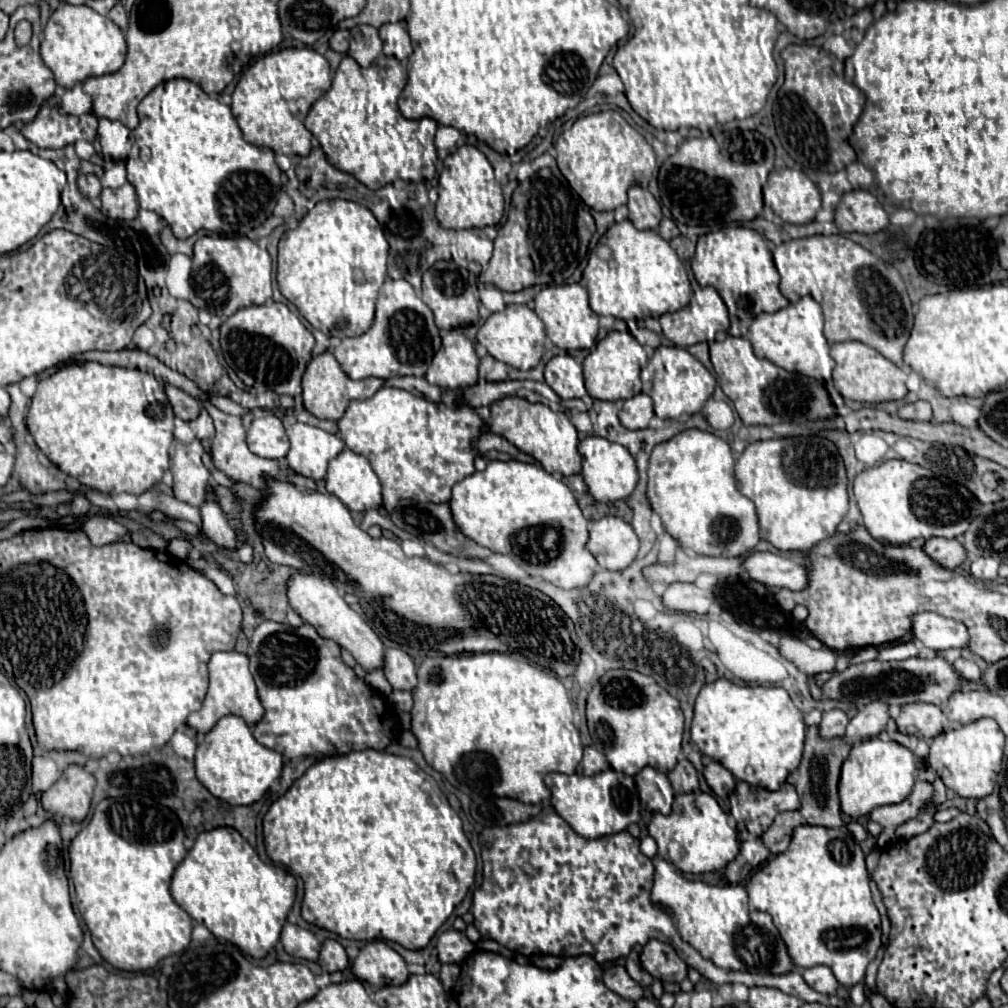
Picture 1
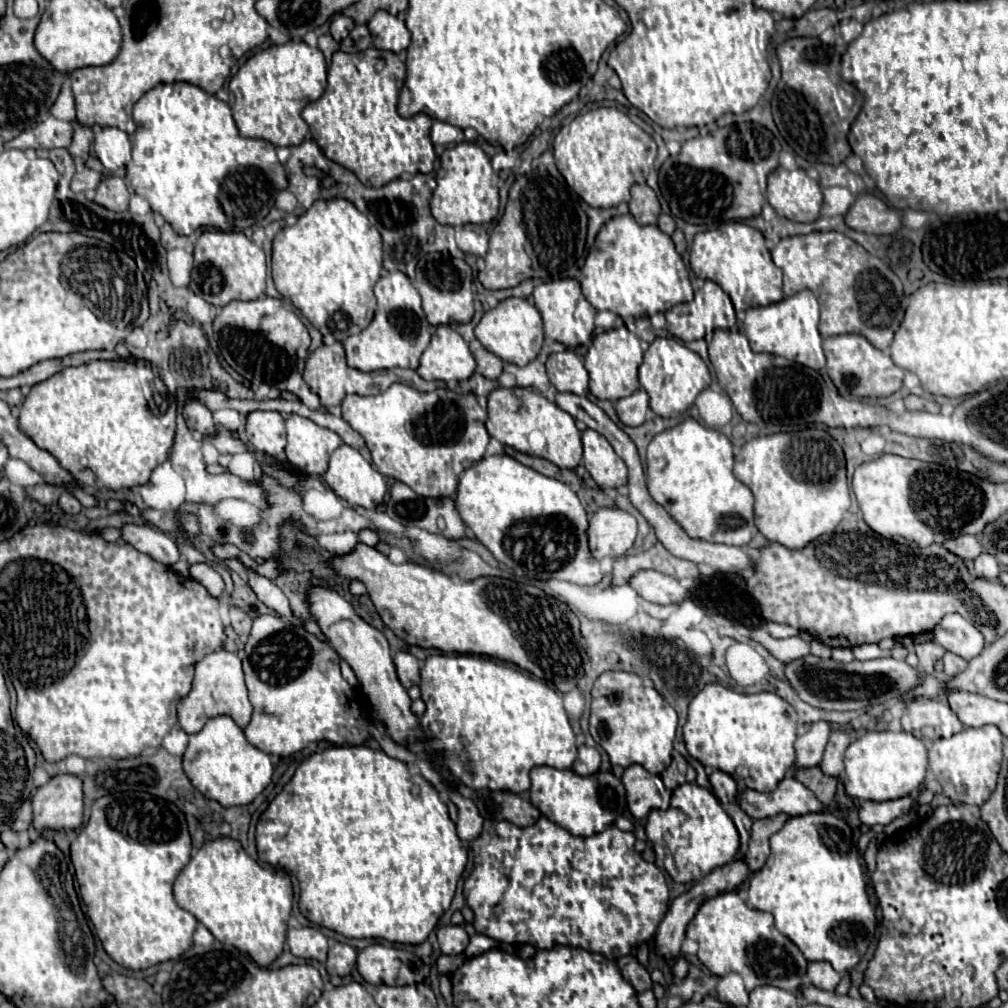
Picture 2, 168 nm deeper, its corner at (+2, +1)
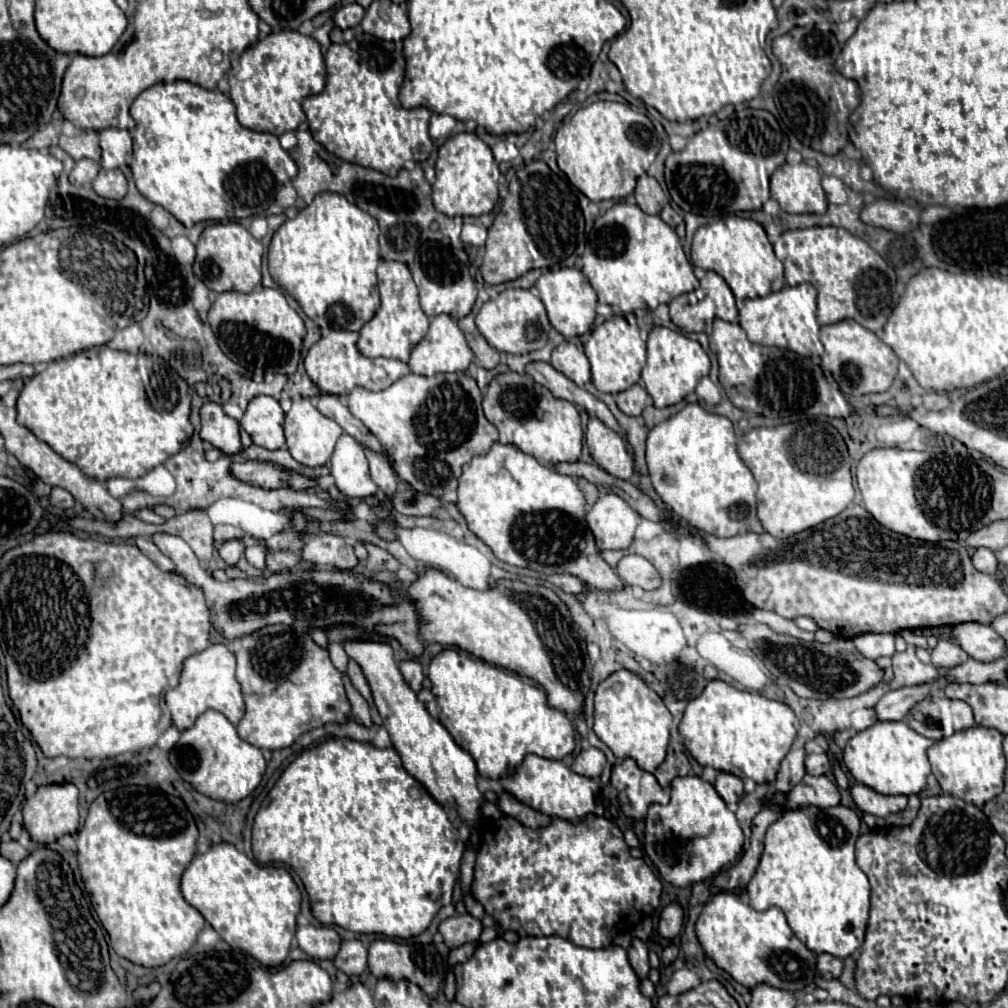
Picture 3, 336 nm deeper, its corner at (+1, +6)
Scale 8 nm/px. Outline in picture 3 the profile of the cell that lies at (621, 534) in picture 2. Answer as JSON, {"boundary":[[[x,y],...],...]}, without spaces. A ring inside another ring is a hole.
{"boundary":[[[607,492],[599,496],[585,516],[599,550],[619,550],[633,542],[635,528],[641,516],[617,494]]]}

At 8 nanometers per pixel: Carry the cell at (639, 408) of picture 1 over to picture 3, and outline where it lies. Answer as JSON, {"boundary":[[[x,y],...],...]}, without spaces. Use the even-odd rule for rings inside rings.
{"boundary":[[[633,384],[629,390],[615,394],[615,402],[617,402],[619,410],[629,416],[639,416],[643,412],[647,400],[649,400],[649,394],[645,392],[645,388],[641,384]]]}

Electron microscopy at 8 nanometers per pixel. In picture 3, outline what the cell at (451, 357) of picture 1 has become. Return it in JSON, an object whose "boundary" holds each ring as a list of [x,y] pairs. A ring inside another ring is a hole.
{"boundary":[[[441,314],[431,320],[427,336],[415,346],[407,364],[409,364],[411,372],[415,372],[415,374],[433,376],[437,372],[463,372],[463,370],[467,370],[471,360],[473,360],[473,352],[467,346],[467,340],[465,340],[463,332],[459,330],[457,322],[451,316]]]}

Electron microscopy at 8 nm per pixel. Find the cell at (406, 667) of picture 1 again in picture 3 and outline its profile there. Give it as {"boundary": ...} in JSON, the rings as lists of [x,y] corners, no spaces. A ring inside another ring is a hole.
{"boundary":[[[415,660],[401,662],[399,670],[401,670],[405,682],[409,684],[409,688],[411,688],[413,692],[419,692],[419,690],[423,688],[423,670],[421,670],[421,666],[419,666]]]}

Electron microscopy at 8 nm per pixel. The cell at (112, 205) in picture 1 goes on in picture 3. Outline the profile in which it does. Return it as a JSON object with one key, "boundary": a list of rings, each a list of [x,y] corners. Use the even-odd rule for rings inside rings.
{"boundary":[[[103,170],[93,180],[93,190],[99,196],[121,200],[127,194],[127,180],[121,170]]]}

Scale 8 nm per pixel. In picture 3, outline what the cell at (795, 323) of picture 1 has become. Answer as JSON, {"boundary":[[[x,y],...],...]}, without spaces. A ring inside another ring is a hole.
{"boundary":[[[799,284],[799,286],[783,286],[779,292],[773,292],[763,298],[749,298],[745,300],[745,306],[739,310],[739,324],[747,332],[749,340],[763,346],[777,346],[791,352],[797,352],[801,356],[821,356],[823,344],[819,342],[819,322],[815,318],[817,310],[817,290],[811,284]]]}

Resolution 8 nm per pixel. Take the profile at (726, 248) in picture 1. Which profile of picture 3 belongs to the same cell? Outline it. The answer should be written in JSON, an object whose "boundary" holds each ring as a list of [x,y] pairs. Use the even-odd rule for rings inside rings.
{"boundary":[[[729,216],[707,226],[699,226],[691,244],[691,262],[703,270],[713,270],[723,276],[739,300],[745,300],[745,296],[767,296],[781,290],[785,284],[783,264],[773,254],[773,246],[767,240],[763,226],[755,220],[739,216]]]}

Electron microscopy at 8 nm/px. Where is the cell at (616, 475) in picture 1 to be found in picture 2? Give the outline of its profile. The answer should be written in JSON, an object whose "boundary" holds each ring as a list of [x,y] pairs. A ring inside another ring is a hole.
{"boundary":[[[586,429],[582,433],[582,445],[584,445],[584,467],[600,489],[618,489],[626,485],[628,467],[600,433]]]}

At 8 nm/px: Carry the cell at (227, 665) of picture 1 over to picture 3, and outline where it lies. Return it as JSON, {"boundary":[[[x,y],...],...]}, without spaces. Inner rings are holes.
{"boundary":[[[211,644],[203,652],[189,656],[183,664],[179,684],[165,694],[165,704],[171,712],[173,724],[179,730],[191,728],[197,716],[209,708],[221,712],[231,724],[237,724],[245,714],[245,700],[241,694],[241,686],[235,680],[235,656],[227,650],[227,646]]]}

